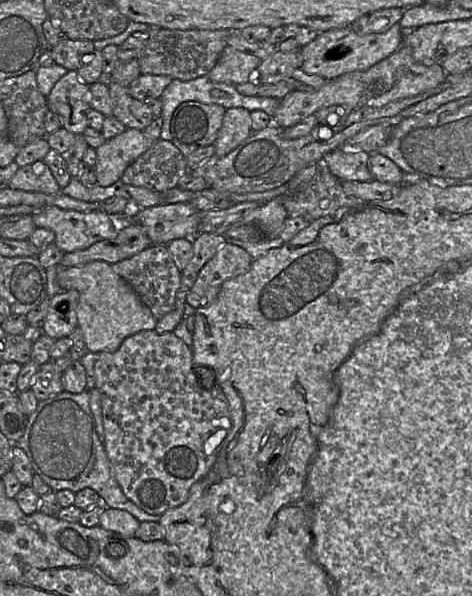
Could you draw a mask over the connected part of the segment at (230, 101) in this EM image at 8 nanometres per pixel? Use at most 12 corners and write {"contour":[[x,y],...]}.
{"contour":[[208,75],[173,79],[161,95],[160,139],[172,141],[171,122],[186,101],[225,109],[262,110],[270,117],[280,99],[240,94]]}

